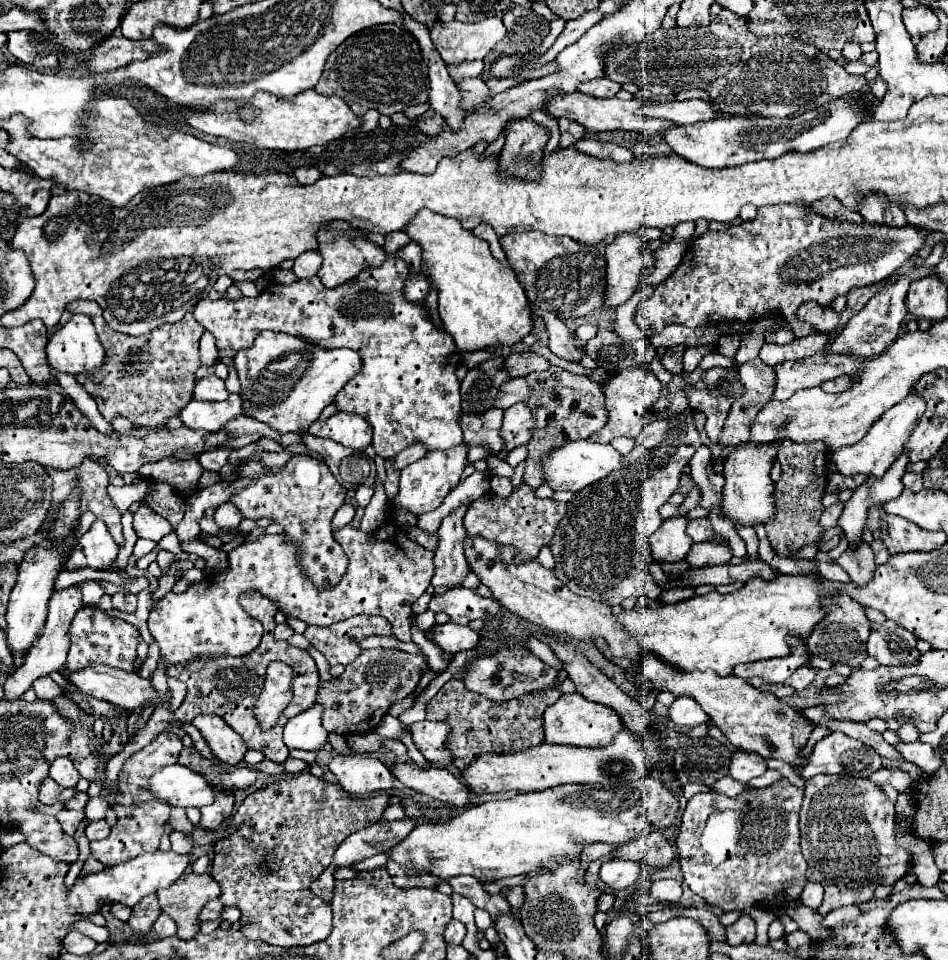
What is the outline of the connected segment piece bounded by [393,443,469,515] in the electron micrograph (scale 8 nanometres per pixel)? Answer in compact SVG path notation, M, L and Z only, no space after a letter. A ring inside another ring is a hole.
M457 445L447 451L429 451L421 461L411 463L401 471L401 483L399 493L393 497L393 507L403 507L413 515L421 515L427 511L437 509L443 499L449 495L449 491L461 481L463 469L467 465L467 445Z

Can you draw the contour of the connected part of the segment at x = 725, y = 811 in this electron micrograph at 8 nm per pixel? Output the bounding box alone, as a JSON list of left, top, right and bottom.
[675,779,807,911]

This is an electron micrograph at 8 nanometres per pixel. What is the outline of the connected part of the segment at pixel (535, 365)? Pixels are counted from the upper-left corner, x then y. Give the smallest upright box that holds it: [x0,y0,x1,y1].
[505,351,551,377]

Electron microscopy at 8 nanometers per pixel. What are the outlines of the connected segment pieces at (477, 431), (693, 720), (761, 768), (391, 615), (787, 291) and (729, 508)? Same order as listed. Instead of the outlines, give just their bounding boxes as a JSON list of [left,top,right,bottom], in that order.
[[461,409,503,453],[669,697,709,727],[729,751,767,783],[147,519,435,665],[635,205,927,337],[723,441,781,525]]

